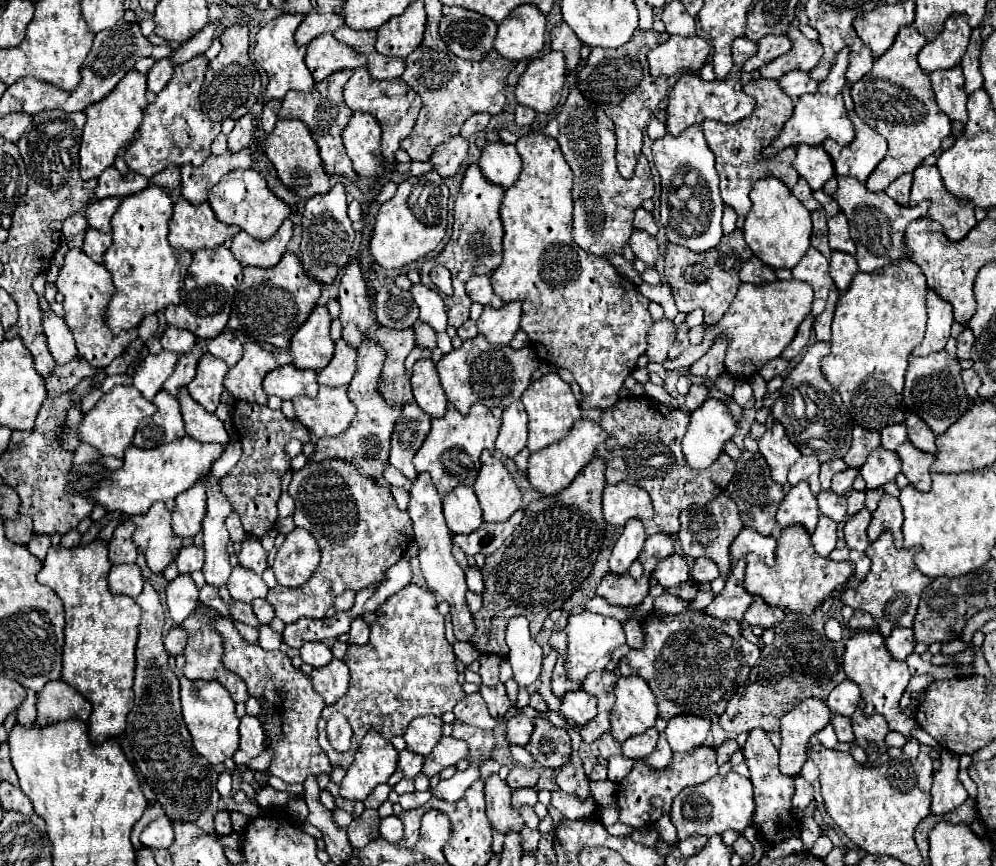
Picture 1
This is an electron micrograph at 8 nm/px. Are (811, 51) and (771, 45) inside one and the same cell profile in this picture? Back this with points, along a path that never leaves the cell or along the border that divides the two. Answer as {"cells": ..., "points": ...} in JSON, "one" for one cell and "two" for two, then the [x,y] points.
{"cells":"two","points":[[759,69],[767,62],[771,62],[771,60],[791,50],[792,42],[789,40],[787,33]]}

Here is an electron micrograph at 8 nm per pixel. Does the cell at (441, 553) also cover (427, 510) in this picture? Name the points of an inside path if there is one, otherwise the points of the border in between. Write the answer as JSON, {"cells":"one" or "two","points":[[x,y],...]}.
{"cells":"one","points":[[439,532]]}

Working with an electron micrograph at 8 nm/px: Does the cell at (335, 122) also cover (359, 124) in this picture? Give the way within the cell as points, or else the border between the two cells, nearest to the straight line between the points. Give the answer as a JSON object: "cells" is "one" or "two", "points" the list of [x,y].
{"cells":"two","points":[[354,111],[347,127],[342,131],[341,138],[347,151],[347,156],[351,159],[353,170],[358,178]]}

